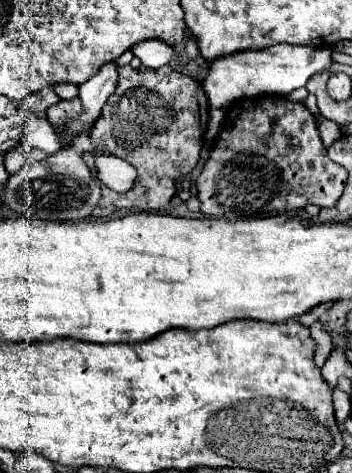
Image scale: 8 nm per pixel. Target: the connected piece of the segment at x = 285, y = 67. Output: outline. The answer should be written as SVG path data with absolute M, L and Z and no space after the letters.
M275 45L257 51L239 51L225 57L217 57L207 65L207 75L203 81L203 89L211 107L223 109L239 99L245 97L259 97L259 95L289 95L291 91L303 87L307 79L319 71L331 67L331 49L311 49L311 47L297 47L297 45Z

